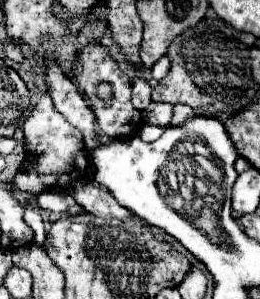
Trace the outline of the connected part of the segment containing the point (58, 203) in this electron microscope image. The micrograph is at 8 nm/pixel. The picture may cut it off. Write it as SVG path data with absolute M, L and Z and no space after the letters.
M65 192L37 194L35 204L43 210L51 210L51 212L59 212L59 214L77 214L77 212L81 212L81 206L73 200L71 194L65 194Z

